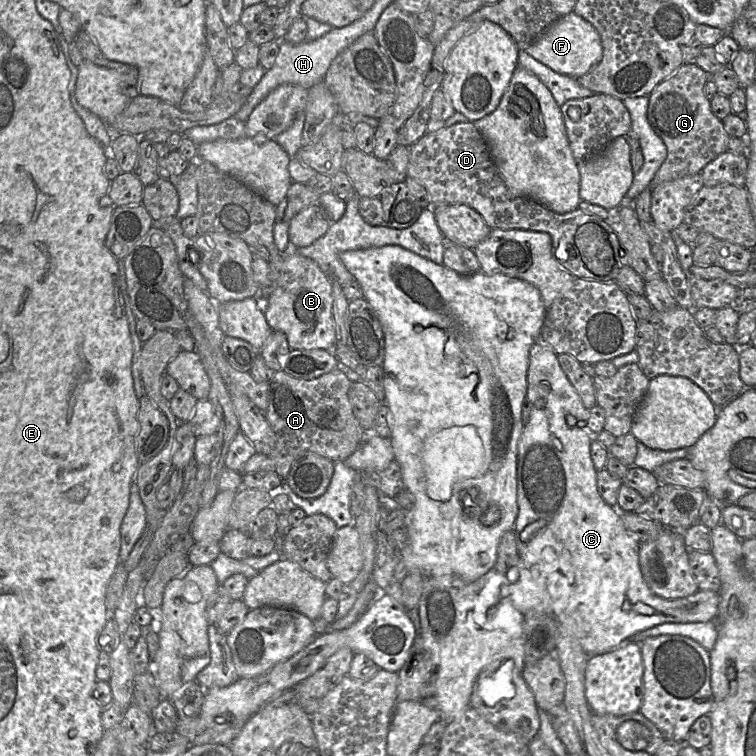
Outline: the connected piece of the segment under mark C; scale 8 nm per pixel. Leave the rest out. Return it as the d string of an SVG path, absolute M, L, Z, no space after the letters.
M536 341L529 351L526 400L532 404L532 409L529 421L524 425L518 442L518 515L515 521L514 531L522 563L530 571L533 578L548 591L552 602L553 617L560 626L564 626L571 632L588 655L600 655L627 643L642 631L660 624L715 621L718 616L720 602L719 592L698 590L695 594L687 598L664 599L654 594L646 584L639 564L640 542L626 529L621 512L616 507L608 505L601 497L597 488L597 470L591 458L591 443L594 436L588 429L589 410L585 408L577 391L562 370L558 361L558 355L552 348L541 341Z

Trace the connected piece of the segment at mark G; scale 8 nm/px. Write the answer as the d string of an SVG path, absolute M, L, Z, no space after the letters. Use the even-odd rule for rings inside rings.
M695 63L683 64L649 94L647 119L667 148L667 157L648 186L651 191L663 183L701 173L707 164L728 151L730 136L724 128L723 121L713 114L710 101L704 95L704 87L709 79L711 76Z

